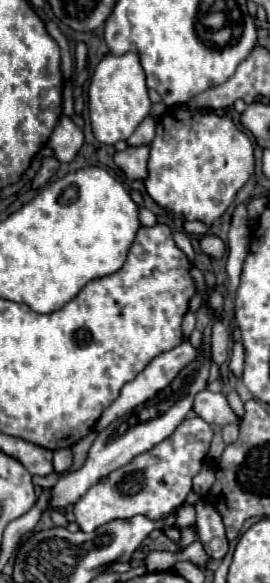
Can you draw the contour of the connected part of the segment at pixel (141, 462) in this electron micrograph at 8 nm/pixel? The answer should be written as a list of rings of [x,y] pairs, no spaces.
[[[199,416],[183,420],[169,438],[135,456],[129,464],[113,470],[101,482],[91,486],[73,504],[75,522],[83,532],[93,532],[97,526],[107,524],[115,518],[131,518],[137,514],[143,514],[149,520],[165,518],[167,514],[177,510],[191,492],[191,480],[201,470],[211,438],[211,426],[205,420],[199,420]]]

